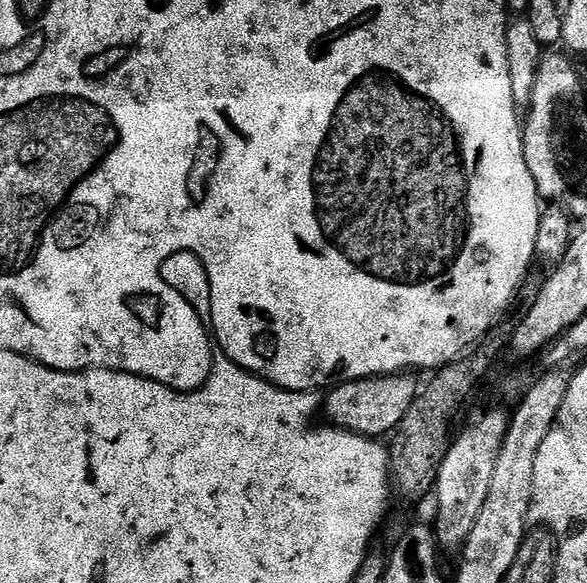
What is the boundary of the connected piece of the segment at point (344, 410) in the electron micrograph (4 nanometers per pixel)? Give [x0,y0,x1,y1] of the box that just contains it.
[323,374,419,440]

